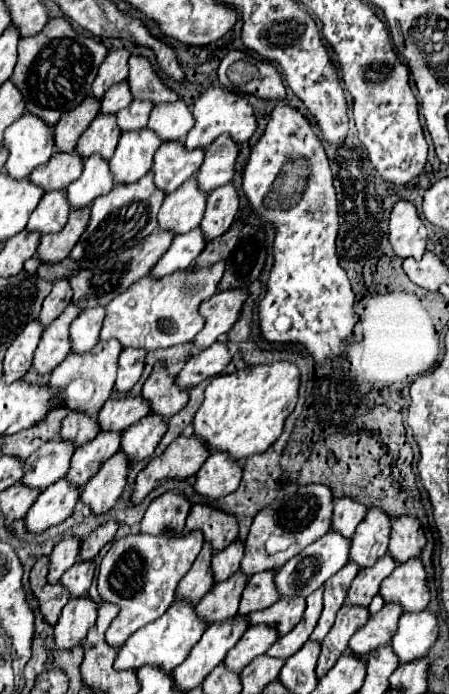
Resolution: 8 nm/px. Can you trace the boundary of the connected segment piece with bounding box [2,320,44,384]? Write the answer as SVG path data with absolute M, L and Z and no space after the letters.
M34 320L32 324L28 324L24 328L24 332L20 332L20 336L10 344L10 348L6 350L4 356L4 380L6 384L12 384L16 380L22 380L32 364L32 354L36 350L36 344L40 342L44 328Z

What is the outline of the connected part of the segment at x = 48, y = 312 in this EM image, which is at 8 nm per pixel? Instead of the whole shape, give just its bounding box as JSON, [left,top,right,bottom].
[38,280,72,328]

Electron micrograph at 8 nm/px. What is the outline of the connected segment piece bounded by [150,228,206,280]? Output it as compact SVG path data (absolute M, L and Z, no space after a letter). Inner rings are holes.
M194 228L192 232L188 232L184 236L174 236L168 252L150 270L150 276L154 280L160 280L178 270L186 270L188 266L192 266L196 262L198 254L204 250L204 246L206 246L206 242L204 242L200 228Z

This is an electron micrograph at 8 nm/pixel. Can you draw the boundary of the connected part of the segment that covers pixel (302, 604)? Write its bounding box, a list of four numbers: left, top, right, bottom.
[246,600,306,636]

